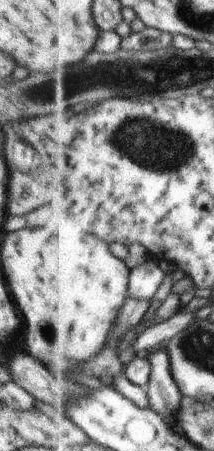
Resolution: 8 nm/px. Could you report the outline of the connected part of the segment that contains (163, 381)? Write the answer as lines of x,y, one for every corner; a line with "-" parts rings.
151,348
149,355
153,364
153,375
149,391
147,391
151,407
163,416
173,431
179,433
182,430
180,413
185,397
175,379
169,351
153,349

